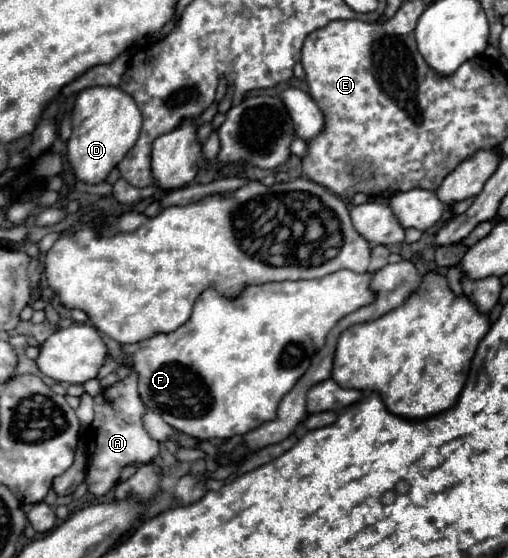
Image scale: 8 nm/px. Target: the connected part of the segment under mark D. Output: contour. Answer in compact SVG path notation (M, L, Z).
M96 86L86 88L74 106L72 112L72 138L68 140L68 162L78 180L86 184L100 184L106 180L112 168L122 160L122 156L130 150L130 144L138 140L138 132L142 126L142 116L130 96L120 88Z

